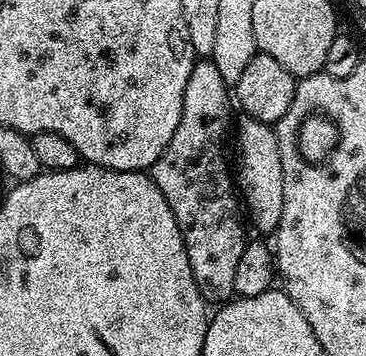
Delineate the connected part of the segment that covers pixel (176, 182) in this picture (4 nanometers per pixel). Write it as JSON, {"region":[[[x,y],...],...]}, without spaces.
{"region":[[[212,59],[195,60],[192,75],[188,75],[188,87],[184,87],[180,127],[176,127],[172,143],[164,147],[164,155],[160,155],[160,159],[156,159],[156,163],[148,170],[156,187],[160,187],[160,195],[164,195],[164,199],[168,199],[168,207],[172,207],[172,215],[180,227],[180,235],[188,251],[188,263],[192,267],[196,287],[210,303],[225,303],[235,296],[236,266],[240,263],[240,255],[244,255],[244,247],[248,240],[244,213],[240,208],[240,197],[236,192],[235,178],[232,176],[232,165],[231,162],[230,165],[226,162],[226,132],[229,129],[231,132],[232,129],[230,105],[232,109],[232,89],[220,76],[216,63]]]}

